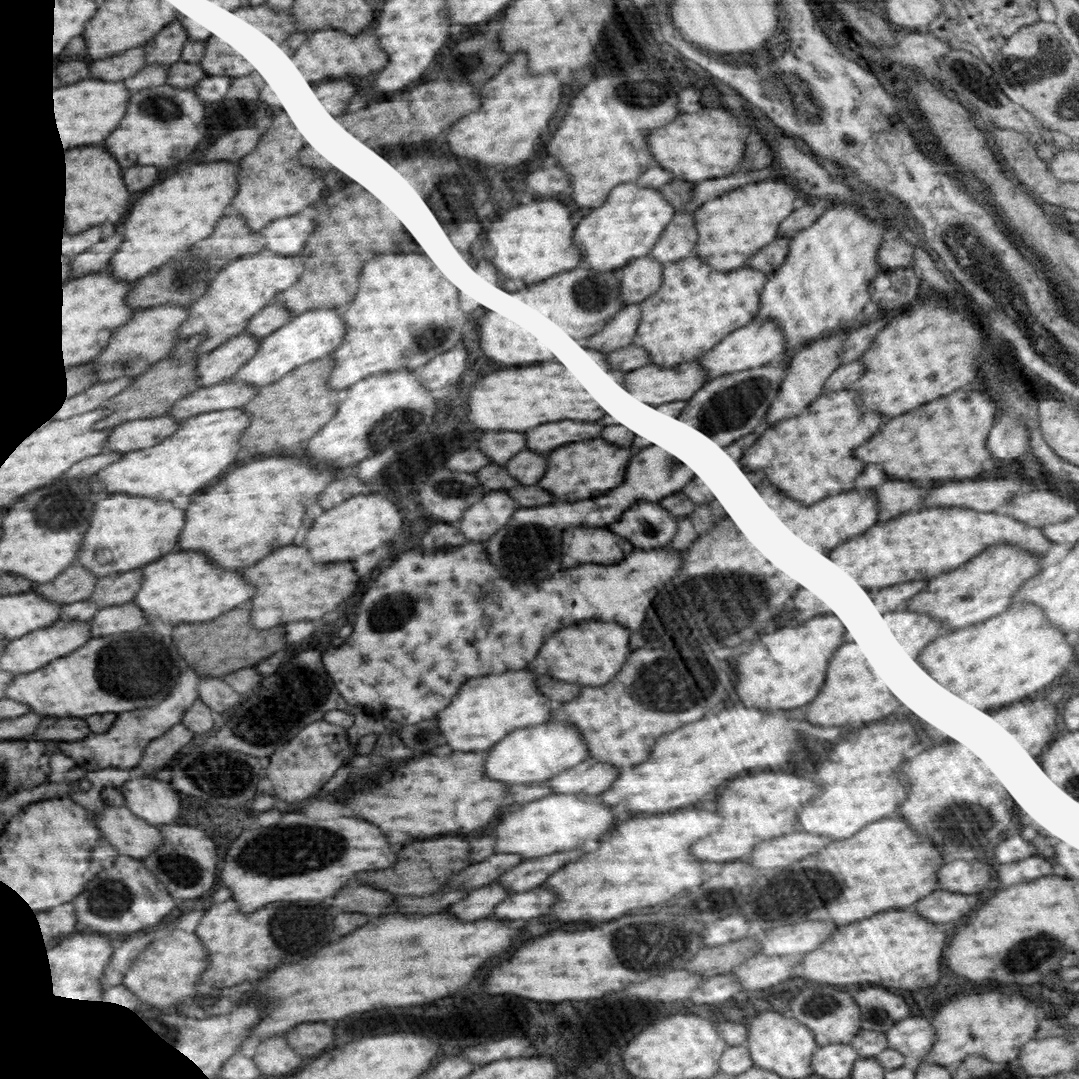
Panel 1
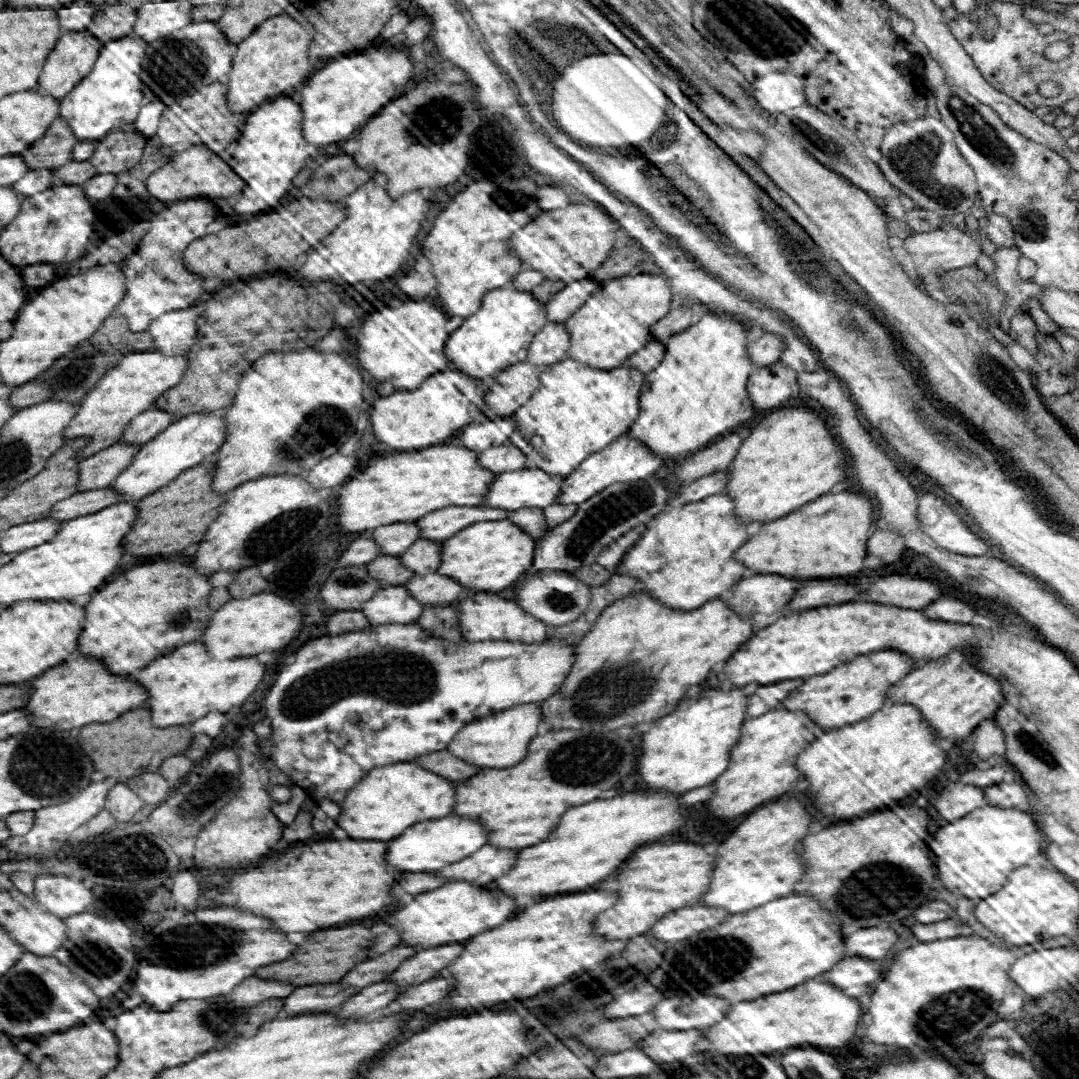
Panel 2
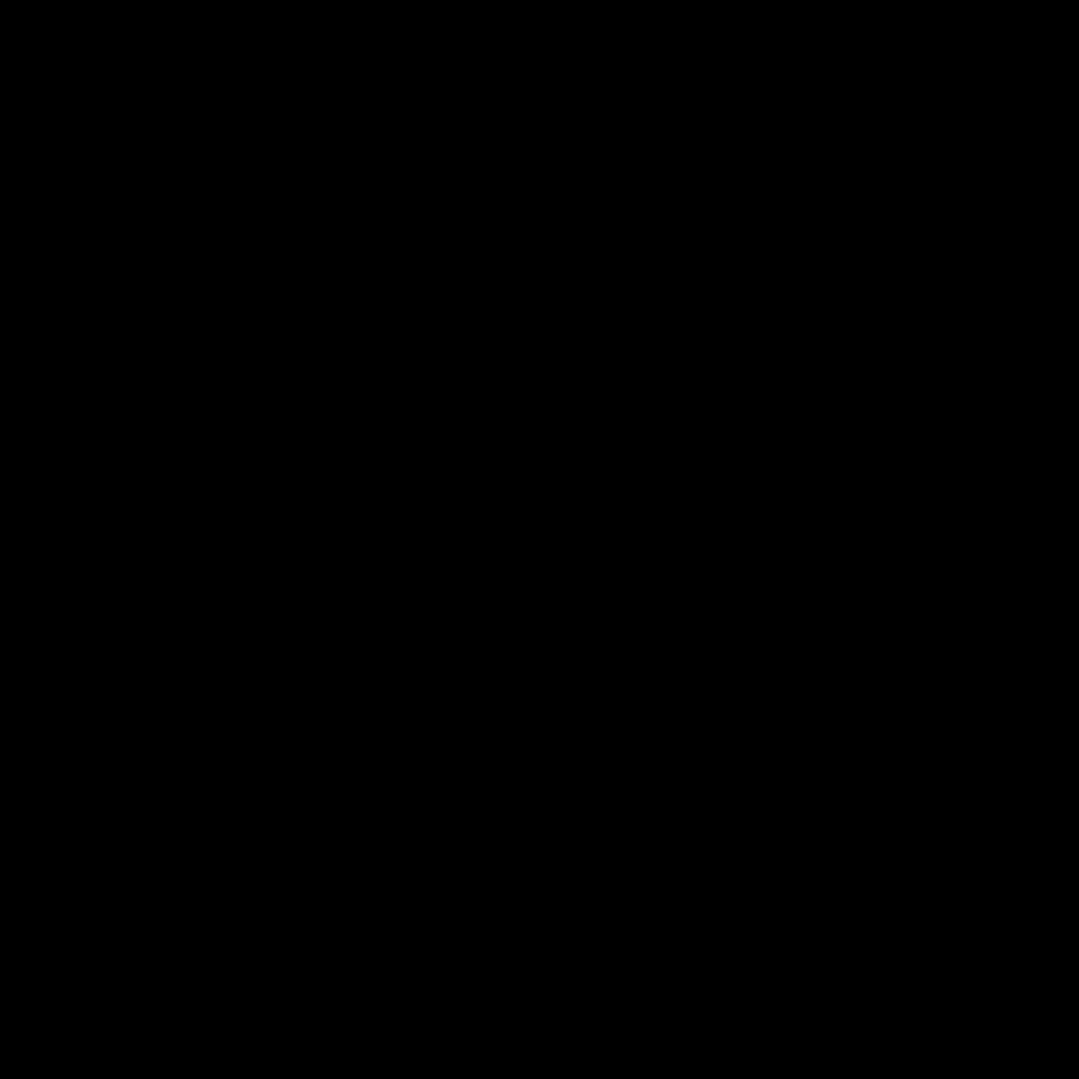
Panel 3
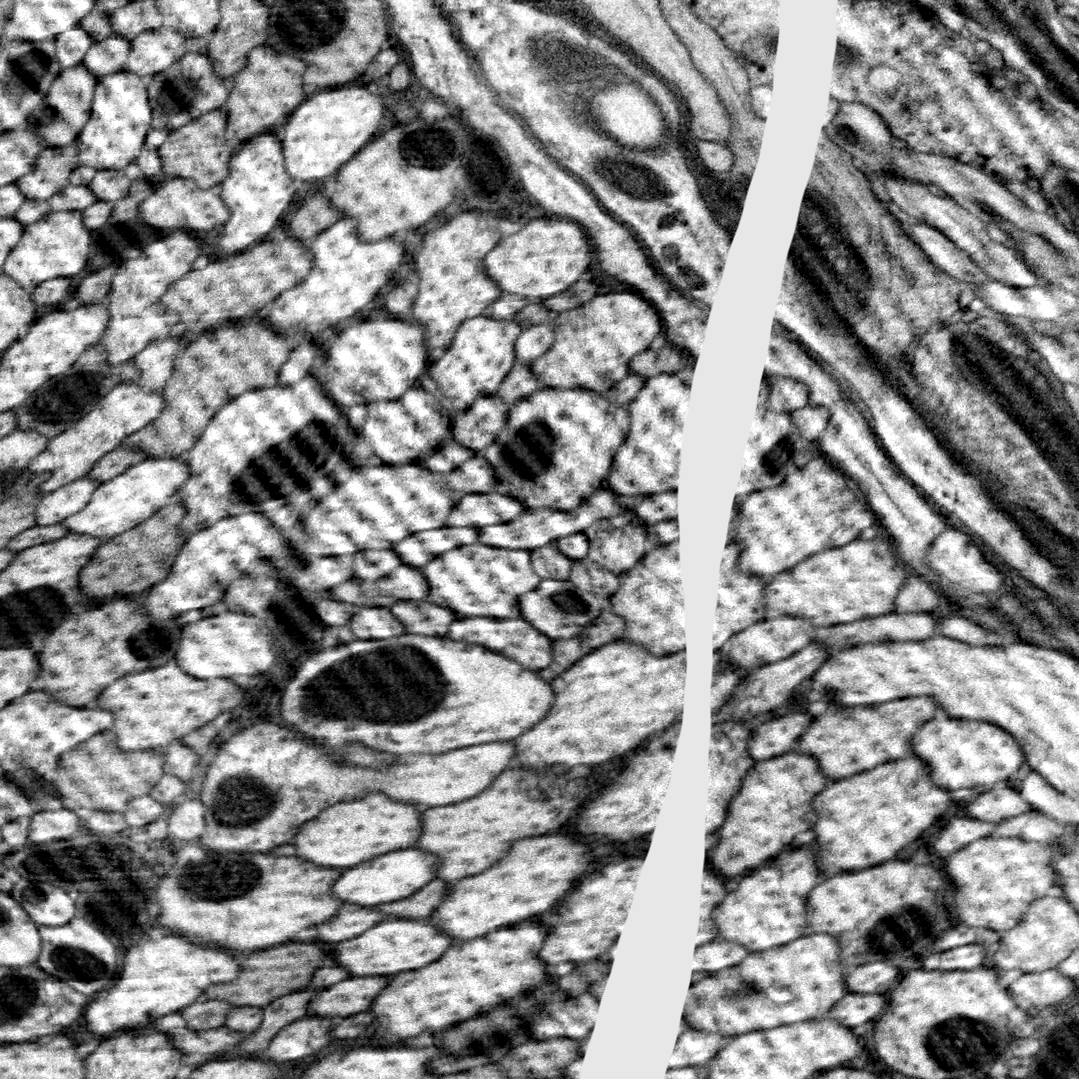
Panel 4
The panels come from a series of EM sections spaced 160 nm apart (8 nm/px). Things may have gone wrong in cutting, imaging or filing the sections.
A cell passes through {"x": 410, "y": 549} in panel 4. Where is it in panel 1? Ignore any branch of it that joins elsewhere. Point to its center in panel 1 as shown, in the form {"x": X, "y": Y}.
{"x": 545, "y": 440}

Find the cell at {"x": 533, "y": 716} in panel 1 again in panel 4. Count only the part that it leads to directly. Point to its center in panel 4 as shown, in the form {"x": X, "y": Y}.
{"x": 347, "y": 834}

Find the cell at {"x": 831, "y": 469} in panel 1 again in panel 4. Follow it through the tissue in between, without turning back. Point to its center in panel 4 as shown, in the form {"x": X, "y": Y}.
{"x": 667, "y": 606}

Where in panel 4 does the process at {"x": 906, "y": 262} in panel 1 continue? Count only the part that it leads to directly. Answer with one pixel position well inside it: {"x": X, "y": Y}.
{"x": 787, "y": 396}

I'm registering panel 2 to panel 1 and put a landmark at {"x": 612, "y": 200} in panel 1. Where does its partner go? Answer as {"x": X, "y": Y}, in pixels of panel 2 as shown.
{"x": 499, "y": 298}

